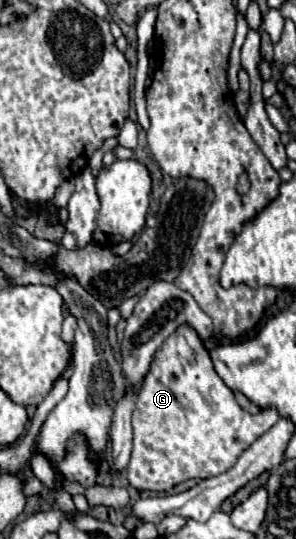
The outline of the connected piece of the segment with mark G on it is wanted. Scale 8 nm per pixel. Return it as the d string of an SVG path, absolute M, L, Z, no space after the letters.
M182 324L156 350L138 392L132 416L134 448L126 468L128 482L138 492L168 492L188 478L224 474L278 418L276 408L262 408L258 414L242 410L234 392L214 372L214 364L198 332Z

